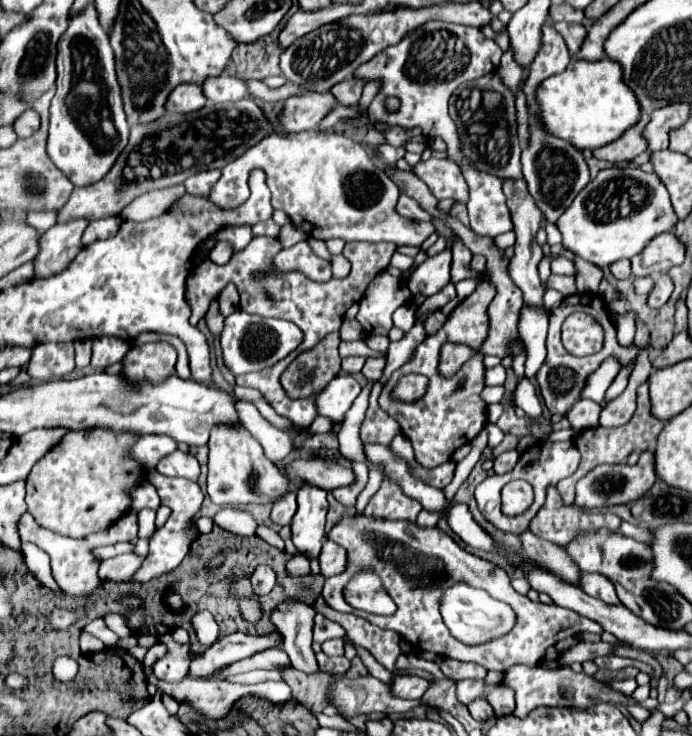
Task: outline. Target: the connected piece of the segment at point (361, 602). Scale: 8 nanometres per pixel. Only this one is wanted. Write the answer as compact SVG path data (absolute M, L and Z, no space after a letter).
M363 572L353 582L347 584L345 598L351 606L359 610L367 610L373 614L393 614L395 604L391 596L383 590L379 578L371 572Z

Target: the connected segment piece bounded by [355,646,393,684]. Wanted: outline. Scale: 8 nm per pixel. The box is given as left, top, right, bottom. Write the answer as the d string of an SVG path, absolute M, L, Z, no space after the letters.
M355 646L355 650L357 650L357 656L363 660L363 664L365 664L365 668L369 670L369 674L371 676L375 676L375 678L379 678L381 682L385 680L385 684L389 684L391 682L391 678L393 678L393 674L389 672L389 670L385 670L373 656L371 656L371 652L369 650L365 650L365 648L361 648L361 646Z

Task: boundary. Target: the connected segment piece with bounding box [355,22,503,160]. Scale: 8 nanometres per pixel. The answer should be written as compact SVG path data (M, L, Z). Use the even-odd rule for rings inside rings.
M429 22L419 30L409 32L397 46L385 48L381 54L373 56L369 62L361 64L355 70L355 76L373 80L381 78L383 88L373 98L369 106L369 118L397 124L405 128L421 126L425 138L443 138L447 144L447 150L451 152L451 160L461 160L461 144L457 138L457 130L453 126L453 120L447 114L447 102L455 88L461 82L481 78L493 70L497 70L501 60L501 48L485 38L481 30L461 24L445 24L445 22ZM445 30L449 36L443 38L443 42L433 42L433 32ZM387 98L399 98L401 106L399 112L389 112L385 106Z

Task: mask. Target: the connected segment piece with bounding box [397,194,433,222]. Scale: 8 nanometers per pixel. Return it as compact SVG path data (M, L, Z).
M405 194L399 196L397 212L401 212L405 218L411 218L411 220L423 220L423 222L431 222L433 220L433 216L429 212L425 212L413 198L409 198Z

